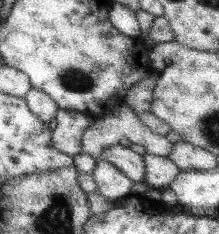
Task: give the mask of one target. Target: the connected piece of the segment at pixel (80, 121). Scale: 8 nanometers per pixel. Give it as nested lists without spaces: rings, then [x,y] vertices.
[[[59,109],[56,113],[57,128],[51,131],[52,147],[75,156],[82,152],[82,135],[93,118],[85,114]]]

